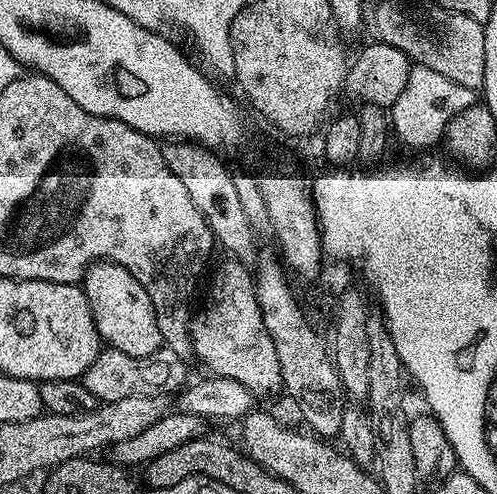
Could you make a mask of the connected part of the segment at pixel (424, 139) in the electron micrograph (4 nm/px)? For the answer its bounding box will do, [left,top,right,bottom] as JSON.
[390,65,477,152]

